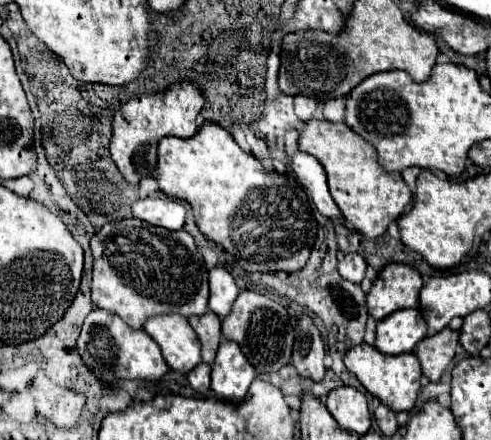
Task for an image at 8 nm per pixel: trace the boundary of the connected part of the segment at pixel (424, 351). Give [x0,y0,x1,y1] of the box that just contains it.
[414,328,458,382]

